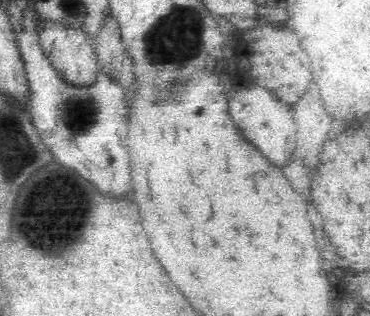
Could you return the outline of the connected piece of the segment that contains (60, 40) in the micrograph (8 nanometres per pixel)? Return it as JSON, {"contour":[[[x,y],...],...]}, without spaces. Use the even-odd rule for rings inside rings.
{"contour":[[[51,22],[41,25],[38,37],[41,41],[41,48],[51,61],[51,65],[61,71],[61,77],[67,83],[88,85],[96,79],[99,66],[94,51],[94,43],[85,29],[66,26],[66,24],[60,24],[60,22]]]}

